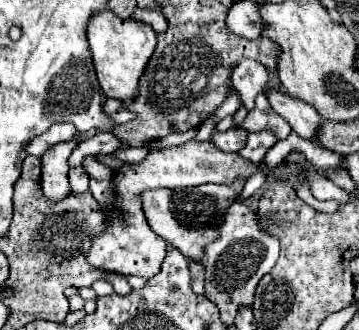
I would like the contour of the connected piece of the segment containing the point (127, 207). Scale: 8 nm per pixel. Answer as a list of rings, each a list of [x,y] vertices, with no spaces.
[[[188,141],[178,147],[166,147],[166,149],[150,149],[146,159],[142,163],[120,167],[112,173],[112,189],[116,203],[110,207],[102,207],[108,227],[100,235],[92,235],[90,251],[86,253],[86,259],[90,265],[98,269],[106,269],[120,275],[140,275],[144,279],[154,277],[162,261],[166,257],[166,243],[162,237],[158,237],[142,211],[140,195],[148,189],[188,189],[198,187],[204,183],[234,183],[238,177],[250,177],[256,173],[258,167],[252,167],[246,159],[242,159],[238,153],[224,153],[214,147],[210,141]]]

